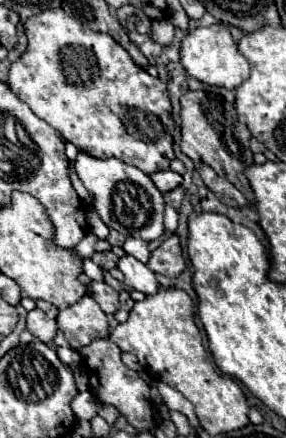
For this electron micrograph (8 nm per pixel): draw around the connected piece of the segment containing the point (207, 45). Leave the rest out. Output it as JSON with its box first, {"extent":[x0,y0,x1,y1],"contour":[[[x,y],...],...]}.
{"extent":[181,24,249,88],"contour":[[[213,24],[213,26],[199,26],[189,32],[181,42],[181,64],[189,76],[209,84],[209,86],[223,86],[223,88],[237,88],[243,80],[249,78],[249,62],[239,52],[237,42],[233,40],[227,26]]]}

